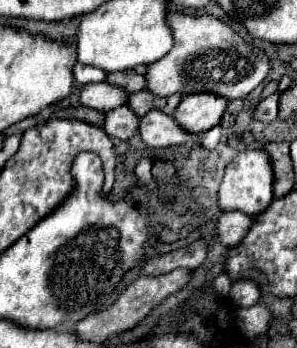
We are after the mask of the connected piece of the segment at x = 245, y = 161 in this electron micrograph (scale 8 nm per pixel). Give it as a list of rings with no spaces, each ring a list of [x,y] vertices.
[[[244,150],[232,158],[232,162],[224,170],[224,178],[218,190],[218,204],[224,212],[230,210],[240,210],[248,216],[258,216],[262,214],[274,200],[272,194],[272,182],[274,182],[274,172],[270,168],[270,156],[266,150]]]

